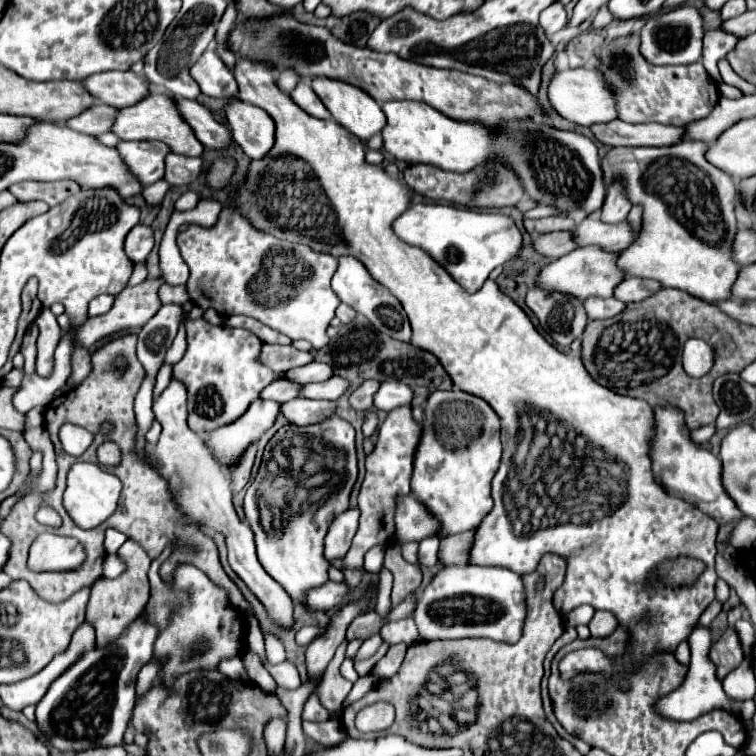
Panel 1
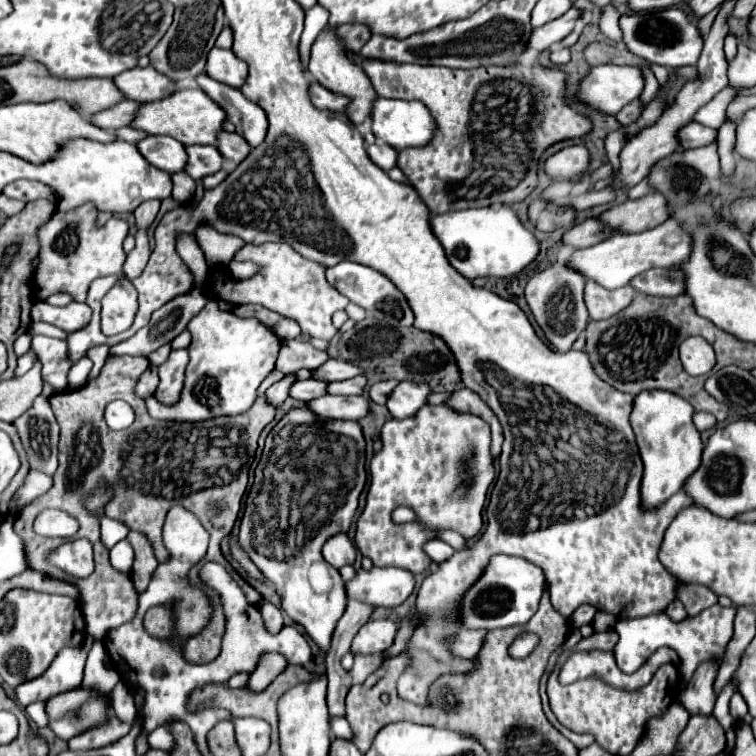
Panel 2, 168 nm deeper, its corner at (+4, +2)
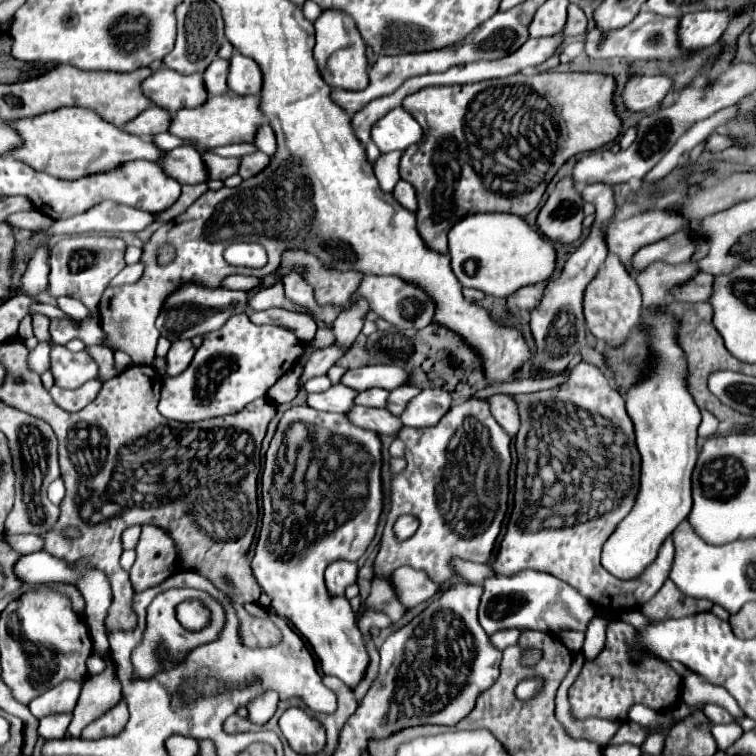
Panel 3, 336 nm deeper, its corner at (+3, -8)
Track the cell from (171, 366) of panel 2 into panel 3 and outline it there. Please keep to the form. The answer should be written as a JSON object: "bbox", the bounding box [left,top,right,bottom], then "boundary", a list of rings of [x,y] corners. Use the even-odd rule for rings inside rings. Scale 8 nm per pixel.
{"bbox":[165,340,195,376],"boundary":[[[189,340],[183,342],[173,342],[171,350],[167,354],[167,368],[165,368],[165,376],[179,376],[193,360],[195,348]]]}

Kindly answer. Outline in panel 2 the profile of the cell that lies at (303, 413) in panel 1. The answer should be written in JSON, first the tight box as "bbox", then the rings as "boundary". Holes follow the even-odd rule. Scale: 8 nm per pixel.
{"bbox":[308,396,370,420],"boundary":[[[322,396],[308,406],[324,420],[360,420],[370,414],[370,402],[362,396]]]}

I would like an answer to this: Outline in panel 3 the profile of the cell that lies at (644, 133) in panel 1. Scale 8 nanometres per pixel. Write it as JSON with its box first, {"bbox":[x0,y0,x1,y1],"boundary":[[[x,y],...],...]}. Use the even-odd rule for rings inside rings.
{"bbox":[705,132,733,152],"boundary":[[[713,132],[707,140],[705,140],[705,150],[707,152],[721,152],[725,148],[729,148],[733,144],[733,140],[729,136],[721,136],[717,132]]]}

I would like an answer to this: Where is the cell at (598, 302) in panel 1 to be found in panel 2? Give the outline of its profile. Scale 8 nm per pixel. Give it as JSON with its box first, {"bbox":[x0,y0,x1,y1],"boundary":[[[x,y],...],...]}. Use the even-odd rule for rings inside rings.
{"bbox":[584,280,636,320],"boundary":[[[588,280],[584,290],[584,302],[592,320],[608,320],[610,316],[622,312],[632,302],[634,294],[636,290],[630,284],[616,290],[606,290],[600,284],[594,284],[594,280]]]}

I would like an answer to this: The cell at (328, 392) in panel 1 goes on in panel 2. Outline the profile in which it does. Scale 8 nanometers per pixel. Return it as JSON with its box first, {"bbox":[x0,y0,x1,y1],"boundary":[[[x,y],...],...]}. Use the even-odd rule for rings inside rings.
{"bbox":[328,376,366,394],"boundary":[[[356,376],[350,380],[342,380],[342,382],[330,382],[328,392],[330,394],[362,394],[364,386],[366,386],[366,378]]]}

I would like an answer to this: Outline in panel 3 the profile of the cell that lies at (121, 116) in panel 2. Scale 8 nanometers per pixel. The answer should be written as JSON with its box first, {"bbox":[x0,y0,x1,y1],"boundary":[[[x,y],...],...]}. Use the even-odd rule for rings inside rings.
{"bbox":[121,106,171,138],"boundary":[[[149,106],[137,118],[133,118],[125,126],[121,126],[121,130],[127,130],[127,134],[135,134],[139,138],[147,138],[147,136],[159,134],[159,132],[165,132],[169,118],[171,116],[167,110],[161,110],[157,106]]]}

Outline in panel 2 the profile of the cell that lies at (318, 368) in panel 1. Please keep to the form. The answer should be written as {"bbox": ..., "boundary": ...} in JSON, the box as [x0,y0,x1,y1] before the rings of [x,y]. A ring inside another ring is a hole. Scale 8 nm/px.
{"bbox":[314,358,364,382],"boundary":[[[330,358],[326,364],[322,364],[322,368],[314,370],[314,378],[328,380],[328,382],[348,380],[348,378],[354,378],[354,376],[360,376],[360,374],[364,374],[362,368],[348,364],[344,360],[334,360],[334,358]]]}

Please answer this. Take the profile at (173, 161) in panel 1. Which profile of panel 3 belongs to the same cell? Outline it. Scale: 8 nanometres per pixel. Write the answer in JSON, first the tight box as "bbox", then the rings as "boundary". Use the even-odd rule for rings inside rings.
{"bbox":[201,152,239,180],"boundary":[[[203,152],[201,158],[209,180],[225,180],[227,176],[235,174],[239,168],[239,158],[223,158],[213,152]]]}

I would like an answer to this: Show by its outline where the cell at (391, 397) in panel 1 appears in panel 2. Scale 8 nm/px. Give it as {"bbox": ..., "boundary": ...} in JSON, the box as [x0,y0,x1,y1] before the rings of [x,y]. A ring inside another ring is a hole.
{"bbox":[386,382,430,420],"boundary":[[[400,382],[390,394],[386,406],[394,418],[402,420],[402,418],[414,416],[414,412],[418,412],[418,408],[422,408],[428,402],[428,396],[430,396],[428,384]]]}

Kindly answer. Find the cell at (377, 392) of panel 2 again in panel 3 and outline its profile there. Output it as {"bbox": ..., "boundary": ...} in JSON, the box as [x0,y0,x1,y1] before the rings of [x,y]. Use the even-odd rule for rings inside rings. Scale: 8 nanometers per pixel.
{"bbox":[387,386,421,416],"boundary":[[[399,386],[395,390],[389,392],[389,398],[387,398],[387,410],[395,416],[401,414],[401,410],[407,406],[407,402],[417,396],[421,390],[419,388],[413,388],[413,386]]]}

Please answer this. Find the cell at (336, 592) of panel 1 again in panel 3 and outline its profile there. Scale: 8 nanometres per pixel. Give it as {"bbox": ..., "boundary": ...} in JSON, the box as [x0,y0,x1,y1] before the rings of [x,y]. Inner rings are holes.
{"bbox":[391,566,439,610],"boundary":[[[409,566],[397,568],[391,574],[391,584],[395,588],[397,600],[407,610],[421,604],[421,602],[425,602],[425,600],[429,600],[439,590],[439,586],[435,582],[431,582],[427,578],[427,574],[421,574],[419,570],[413,570]]]}

